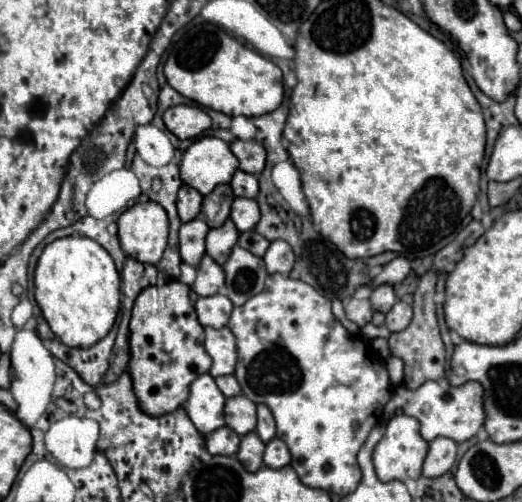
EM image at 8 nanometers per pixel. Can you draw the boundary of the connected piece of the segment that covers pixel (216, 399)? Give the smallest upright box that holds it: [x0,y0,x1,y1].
[183,373,225,435]

